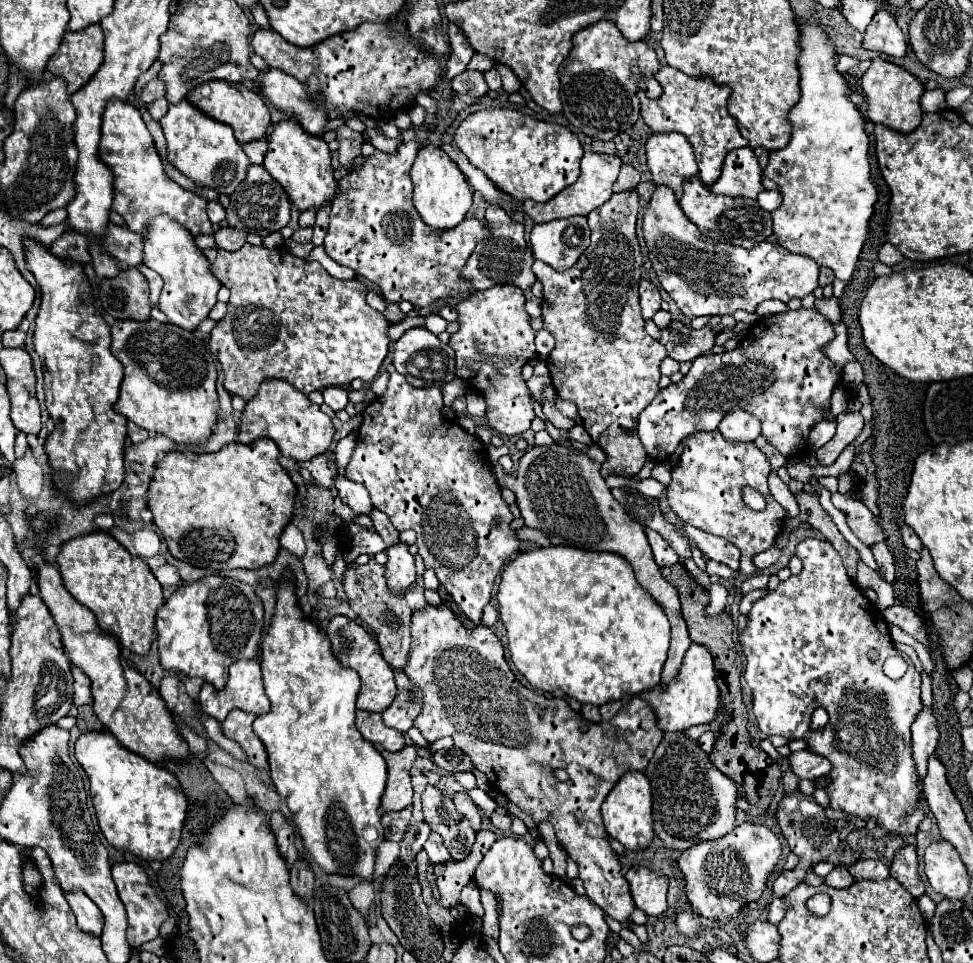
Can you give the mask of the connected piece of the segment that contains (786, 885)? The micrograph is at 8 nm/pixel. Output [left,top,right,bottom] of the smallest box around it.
[772,790,840,898]

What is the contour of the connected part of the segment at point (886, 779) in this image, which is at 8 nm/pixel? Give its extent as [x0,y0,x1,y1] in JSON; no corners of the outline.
[740,538,924,834]

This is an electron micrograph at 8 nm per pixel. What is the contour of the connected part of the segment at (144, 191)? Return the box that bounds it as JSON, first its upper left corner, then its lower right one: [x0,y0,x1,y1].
[98,98,212,236]

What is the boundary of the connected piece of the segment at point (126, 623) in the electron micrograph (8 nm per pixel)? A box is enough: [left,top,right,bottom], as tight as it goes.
[56,532,164,654]

